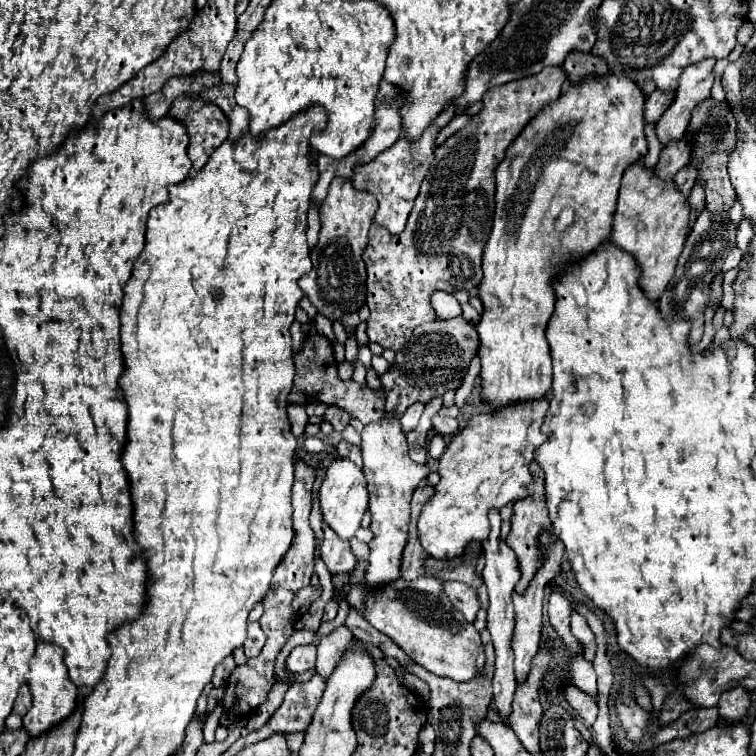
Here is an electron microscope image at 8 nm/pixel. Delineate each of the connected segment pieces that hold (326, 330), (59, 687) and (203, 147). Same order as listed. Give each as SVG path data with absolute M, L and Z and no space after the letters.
M316 314L316 330L320 332L320 334L324 334L326 338L330 338L332 342L334 342L334 332L332 332L332 322L328 322L328 318L324 318L324 316L320 316L320 314Z
M38 640L36 654L34 654L34 658L30 662L28 688L30 688L30 694L32 694L32 708L24 714L22 722L24 722L24 728L28 730L30 736L40 736L42 732L50 730L52 726L56 726L58 722L68 718L74 712L74 708L78 706L80 692L72 684L72 680L68 678L68 670L64 666L62 650L56 644Z
M190 94L178 96L170 114L188 126L188 156L194 164L192 172L202 170L210 154L228 138L228 118L224 118L224 112L216 104L192 98Z

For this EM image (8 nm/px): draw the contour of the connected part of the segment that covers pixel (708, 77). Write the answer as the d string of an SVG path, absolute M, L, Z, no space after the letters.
M704 58L702 62L696 62L682 72L676 98L656 124L656 132L662 144L680 140L684 136L694 106L710 96L710 88L714 84L714 64L714 58Z

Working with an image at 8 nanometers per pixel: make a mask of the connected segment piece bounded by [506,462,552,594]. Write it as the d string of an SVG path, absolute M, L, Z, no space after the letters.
M532 462L530 470L532 470L532 474L534 474L534 482L530 484L530 492L528 492L528 496L514 504L514 512L516 512L516 514L514 514L514 518L512 518L512 532L510 532L508 540L506 540L508 546L514 550L514 554L516 554L516 558L518 558L518 568L520 568L522 578L520 578L520 582L516 584L514 590L520 592L520 594L524 594L524 590L528 588L528 582L534 578L536 570L542 566L542 556L544 556L544 554L540 554L538 536L540 536L542 532L552 534L552 520L550 520L550 516L548 516L548 508L546 508L542 470L538 470L538 464L536 464L536 462Z

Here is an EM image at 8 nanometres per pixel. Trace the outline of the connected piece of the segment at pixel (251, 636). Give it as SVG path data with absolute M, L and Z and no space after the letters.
M252 622L248 624L248 638L244 642L244 652L246 652L246 658L254 658L260 654L262 646L266 642L266 634L262 632L260 624L258 622Z

